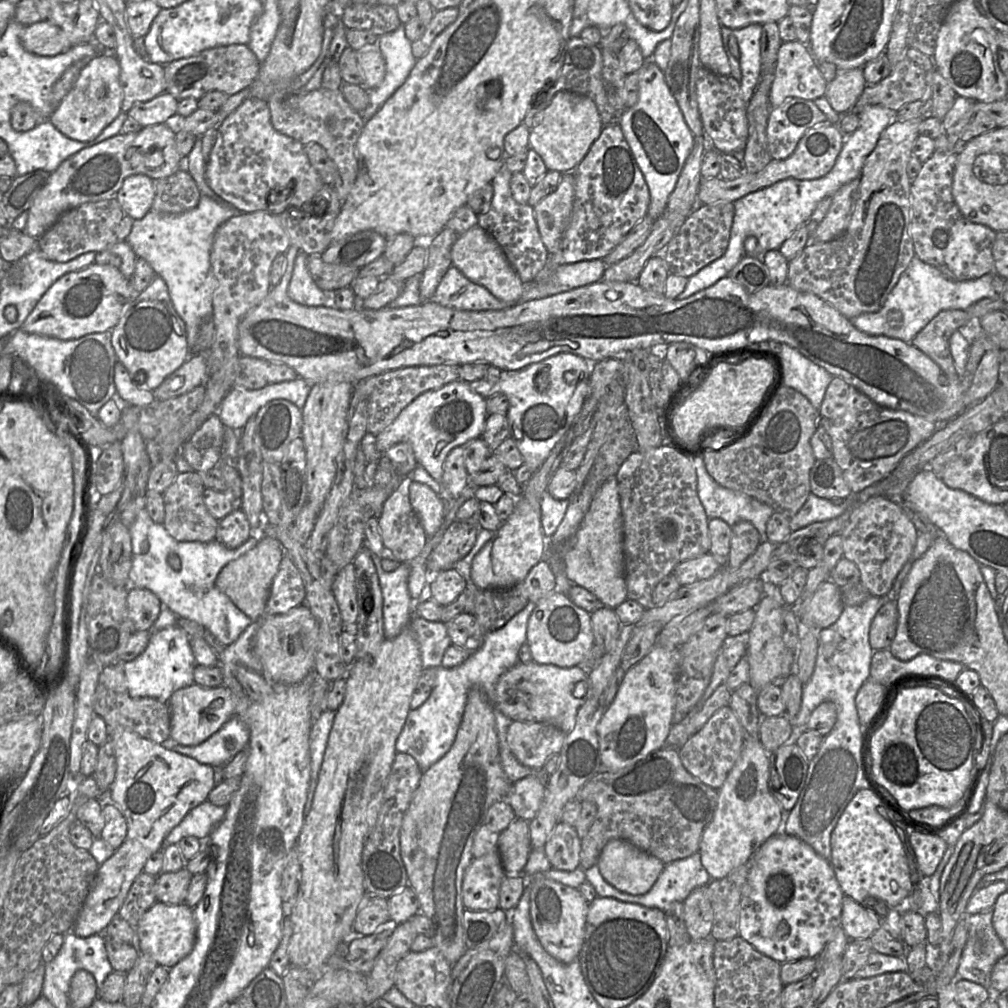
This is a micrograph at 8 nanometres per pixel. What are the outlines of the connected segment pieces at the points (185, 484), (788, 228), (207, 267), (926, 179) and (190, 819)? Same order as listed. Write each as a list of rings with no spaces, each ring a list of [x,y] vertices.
[[[194,471],[178,473],[174,482],[164,492],[165,519],[163,525],[176,541],[207,543],[216,539],[219,521],[209,513],[205,506],[203,498],[205,489],[200,473]]]
[[[869,105],[865,106],[858,115],[860,118],[858,128],[848,136],[848,141],[843,144],[833,168],[827,175],[811,180],[787,178],[749,193],[733,203],[734,218],[725,253],[689,277],[684,291],[676,299],[686,299],[726,277],[746,255],[744,240],[748,236],[754,236],[758,240],[756,253],[762,253],[763,250],[779,250],[797,228],[807,223],[821,200],[833,196],[842,186],[860,177],[864,163],[875,149],[881,133],[895,120],[895,112],[881,105]]]
[[[201,194],[197,206],[184,213],[164,214],[150,210],[143,218],[133,221],[132,229],[126,239],[136,256],[145,259],[156,275],[165,281],[173,306],[186,325],[189,350],[195,344],[202,322],[213,314],[212,297],[217,287],[217,280],[211,266],[211,250],[215,231],[237,213],[242,212],[231,205],[221,205],[205,194]]]
[[[957,151],[937,152],[923,163],[911,184],[911,224],[915,255],[937,268],[953,281],[974,280],[994,272],[993,245],[996,232],[991,228],[967,220],[956,205],[952,184]]]
[[[209,801],[203,802],[192,809],[167,835],[163,848],[172,844],[178,844],[188,836],[207,840],[214,828],[223,820],[225,813],[225,806],[216,806]]]

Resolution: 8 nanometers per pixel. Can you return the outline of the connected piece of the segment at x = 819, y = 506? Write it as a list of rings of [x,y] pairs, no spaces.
[[[810,492],[801,509],[789,519],[790,530],[796,531],[815,522],[823,522],[841,515],[854,501],[853,495],[845,498],[841,505],[833,505],[829,499],[820,498]]]

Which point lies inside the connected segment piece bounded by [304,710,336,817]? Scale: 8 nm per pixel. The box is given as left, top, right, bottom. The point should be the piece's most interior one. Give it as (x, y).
(321, 728)

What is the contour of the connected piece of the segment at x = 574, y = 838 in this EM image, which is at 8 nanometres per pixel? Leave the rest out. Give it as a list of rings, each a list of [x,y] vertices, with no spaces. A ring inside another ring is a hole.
[[[559,821],[544,845],[553,869],[574,871],[580,866],[581,838],[575,827]]]

